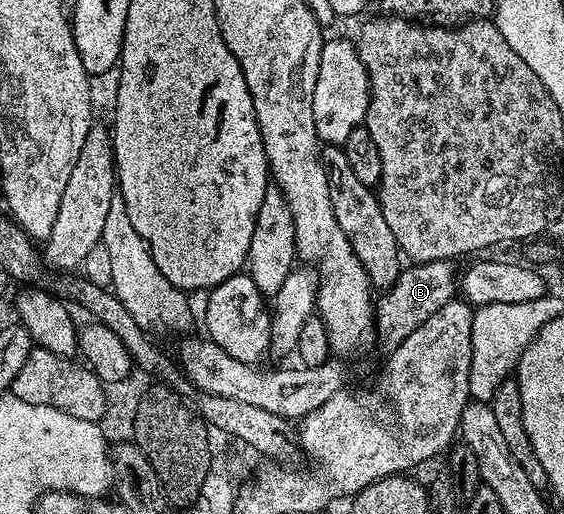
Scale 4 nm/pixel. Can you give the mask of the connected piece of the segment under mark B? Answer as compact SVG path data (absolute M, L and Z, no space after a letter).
M451 259L430 261L429 263L412 263L401 270L400 277L394 286L387 288L384 295L379 296L374 307L374 335L380 338L380 343L385 347L385 352L391 353L396 346L418 325L430 321L442 305L446 305L458 295L458 267Z

